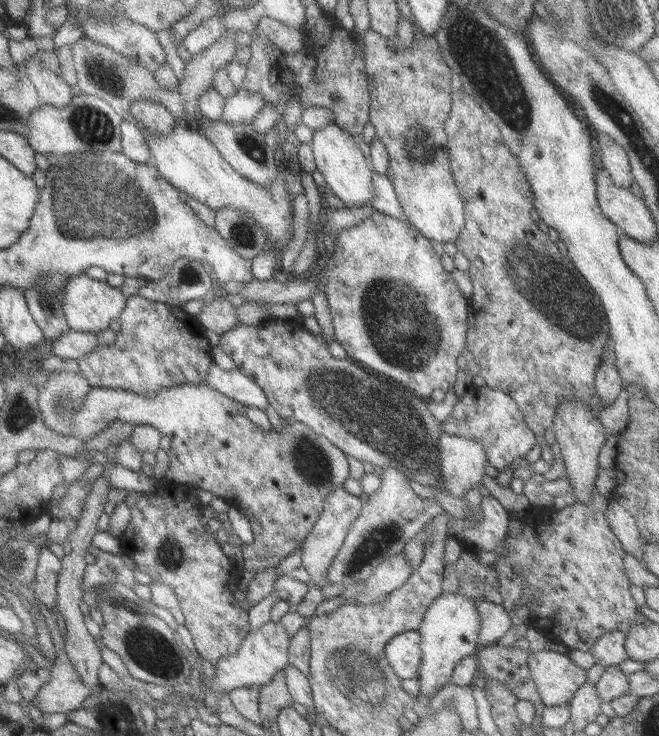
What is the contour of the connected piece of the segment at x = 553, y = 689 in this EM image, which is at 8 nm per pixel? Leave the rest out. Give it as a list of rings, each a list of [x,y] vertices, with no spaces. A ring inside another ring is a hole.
[[[546,648],[527,657],[530,674],[544,706],[565,706],[573,693],[585,683],[585,670],[575,666],[568,656]]]

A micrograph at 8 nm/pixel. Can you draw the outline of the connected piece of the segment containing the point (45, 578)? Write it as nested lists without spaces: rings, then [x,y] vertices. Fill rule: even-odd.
[[[47,546],[40,549],[37,565],[35,565],[35,577],[31,583],[34,598],[37,598],[44,607],[50,609],[55,605],[57,571],[61,569],[60,558]]]

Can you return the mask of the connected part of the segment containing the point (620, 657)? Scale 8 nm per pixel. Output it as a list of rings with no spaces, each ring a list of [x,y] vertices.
[[[609,630],[593,642],[591,656],[595,658],[595,663],[602,667],[617,665],[627,659],[627,652],[623,648],[624,642],[624,630]]]

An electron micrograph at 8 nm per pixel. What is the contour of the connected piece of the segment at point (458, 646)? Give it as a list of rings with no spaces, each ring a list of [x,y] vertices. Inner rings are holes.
[[[439,594],[429,603],[415,631],[420,636],[419,650],[421,650],[421,661],[416,678],[418,694],[430,697],[443,686],[450,684],[449,677],[455,663],[476,652],[479,614],[475,608],[475,599],[467,600],[459,594]]]

